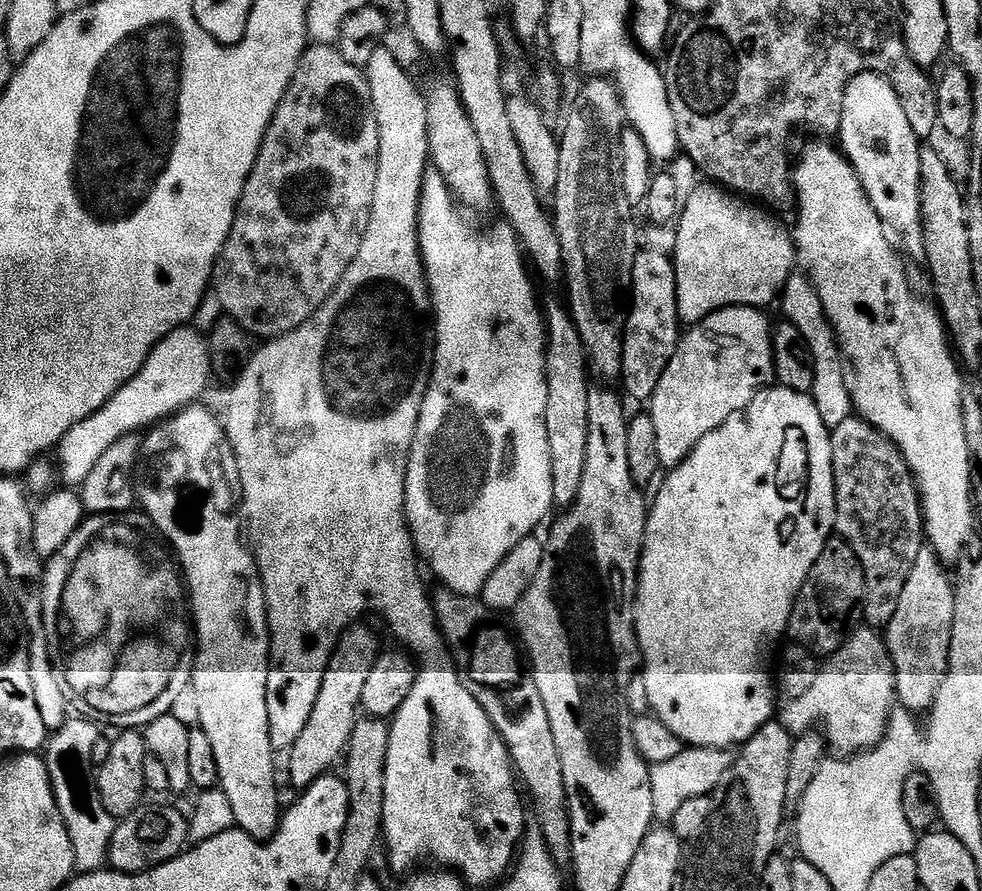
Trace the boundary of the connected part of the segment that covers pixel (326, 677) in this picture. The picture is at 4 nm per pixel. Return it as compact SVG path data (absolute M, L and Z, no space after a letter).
M345 627L339 633L334 651L320 677L320 689L312 713L290 749L292 761L288 764L288 776L296 790L307 788L317 777L327 773L331 769L328 767L339 756L341 759L345 755L352 727L356 725L362 685L376 661L378 647L376 648L376 636L370 629L352 627Z

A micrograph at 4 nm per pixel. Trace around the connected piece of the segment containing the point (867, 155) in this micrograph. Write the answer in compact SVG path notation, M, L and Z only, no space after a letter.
M876 72L860 73L845 86L841 104L839 147L858 174L885 229L893 237L900 236L910 251L919 253L924 242L924 228L920 224L922 144L911 129L894 84Z

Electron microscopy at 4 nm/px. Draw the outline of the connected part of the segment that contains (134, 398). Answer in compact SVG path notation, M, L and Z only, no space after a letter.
M181 326L173 330L173 332L164 337L164 339L158 341L155 346L152 348L152 351L149 352L148 356L144 359L144 364L141 365L140 369L128 382L119 388L117 392L115 392L105 404L101 405L96 412L90 414L85 417L84 420L78 422L74 427L71 428L67 432L67 434L62 437L58 445L58 453L60 452L60 464L58 460L58 476L62 481L65 480L65 485L68 486L79 486L84 483L84 479L86 478L86 474L90 474L90 470L94 468L94 462L98 462L98 458L102 456L106 452L106 450L110 450L110 446L114 446L114 442L118 442L123 438L123 436L130 436L134 433L138 432L138 428L142 427L143 424L152 424L155 420L163 421L165 418L171 417L174 413L178 412L182 408L187 408L189 404L197 403L201 399L200 395L203 394L204 391L208 388L208 376L210 377L210 365L208 363L208 345L206 343L205 337L201 335L199 331L195 327L192 326Z

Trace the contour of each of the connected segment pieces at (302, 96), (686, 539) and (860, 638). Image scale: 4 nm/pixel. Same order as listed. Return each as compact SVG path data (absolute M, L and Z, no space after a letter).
M313 43L305 48L300 57L296 73L284 91L272 120L268 123L268 129L264 135L262 146L258 150L258 158L248 175L246 186L240 195L240 203L236 206L234 226L226 238L224 248L216 260L214 269L214 295L220 300L221 309L232 319L237 320L249 333L267 337L269 334L283 334L291 332L293 328L304 323L317 308L323 304L341 274L350 266L350 262L356 256L360 245L360 238L364 234L364 228L368 225L368 215L374 202L374 182L378 174L378 122L372 109L372 99L368 89L368 81L361 69L350 66L346 58L342 58L339 47L327 44Z
M783 386L775 387L769 387L763 394L757 395L756 399L744 409L742 414L728 416L726 422L722 422L722 426L718 426L713 432L706 434L706 438L698 441L692 453L678 467L671 469L667 473L668 477L665 478L664 485L661 486L660 493L656 496L656 501L653 499L650 504L648 529L644 531L644 550L640 554L638 591L636 593L636 607L634 609L636 639L642 653L642 672L644 668L644 692L648 695L648 704L652 707L649 709L651 709L654 715L670 730L674 730L676 737L684 741L685 745L694 748L722 748L728 750L733 747L731 744L736 744L735 746L743 745L744 741L749 740L761 726L773 719L772 692L774 696L774 680L772 684L772 676L768 673L768 668L764 663L767 662L768 655L772 652L772 647L779 642L780 635L785 635L788 632L788 619L792 613L796 595L802 590L802 586L806 582L806 578L810 574L814 562L818 562L818 554L822 554L826 542L832 537L836 527L836 487L834 486L834 470L832 469L832 437L830 430L826 426L826 422L822 422L822 414L818 414L818 406L814 403L809 393L799 392L794 388L785 388Z
M871 626L853 631L816 673L814 682L804 691L802 698L787 701L784 713L779 713L779 723L789 732L799 734L820 720L827 743L837 748L837 753L854 754L873 748L883 740L888 718L894 710L896 673L892 656L888 653L885 637Z

